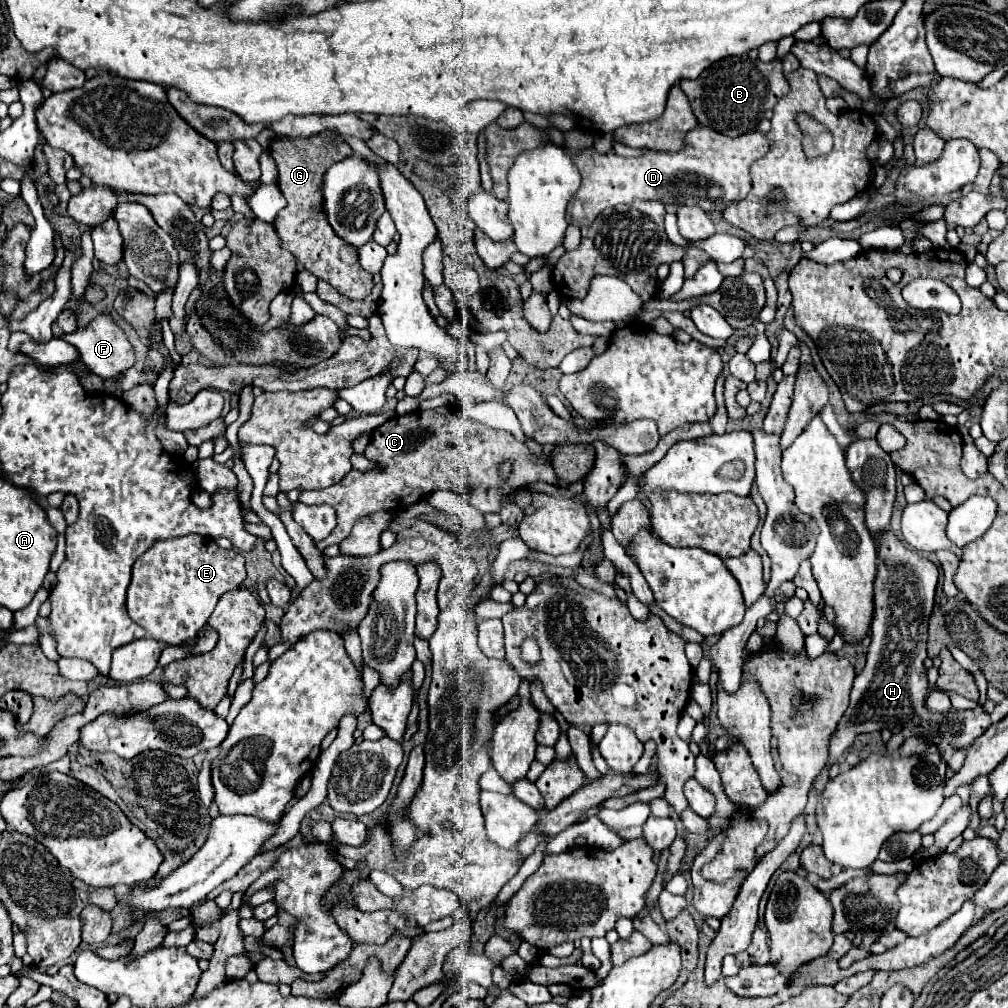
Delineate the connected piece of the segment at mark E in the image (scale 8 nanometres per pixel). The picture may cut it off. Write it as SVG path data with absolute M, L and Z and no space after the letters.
M199 534L155 542L133 564L133 576L127 590L127 612L145 632L163 642L181 646L213 614L219 598L241 586L245 580L245 558L235 550L223 550Z

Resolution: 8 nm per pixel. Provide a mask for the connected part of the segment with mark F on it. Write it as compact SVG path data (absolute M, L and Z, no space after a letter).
M107 314L97 316L93 322L89 322L87 326L79 328L73 334L63 334L61 339L67 340L69 344L73 344L77 348L77 352L79 352L81 362L87 366L87 370L93 372L93 374L97 374L103 380L107 380L107 378L117 380L125 370L133 368L133 364L135 364L133 346L129 344L125 332Z

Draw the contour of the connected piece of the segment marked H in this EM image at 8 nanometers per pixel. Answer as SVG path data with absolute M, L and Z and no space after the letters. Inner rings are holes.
M889 528L873 534L873 538L877 542L879 558L871 646L867 652L867 664L855 678L849 708L841 718L837 732L831 736L829 756L841 758L857 734L883 728L905 728L913 736L921 736L927 744L935 744L943 756L953 750L969 748L973 740L991 726L991 716L987 712L983 712L979 706L973 710L949 712L931 712L925 708L929 682L923 660L927 658L927 624L933 610L937 566L909 550Z

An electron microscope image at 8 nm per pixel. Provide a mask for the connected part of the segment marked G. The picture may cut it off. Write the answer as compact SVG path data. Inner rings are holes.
M323 132L313 138L275 138L269 154L277 162L279 168L279 190L283 192L287 206L279 212L275 220L275 230L281 238L283 248L291 250L293 256L313 272L319 280L325 280L331 284L337 292L347 296L349 300L359 300L369 296L373 288L373 276L365 272L359 264L357 248L351 248L341 240L323 214L321 204L321 180L329 166L337 164L339 160L353 154L353 150L347 144L335 142L337 134Z

